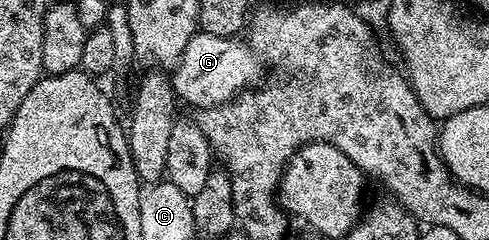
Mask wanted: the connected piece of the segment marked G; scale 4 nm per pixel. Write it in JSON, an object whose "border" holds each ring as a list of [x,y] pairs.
{"border":[[[201,30],[191,37],[172,75],[177,98],[202,99],[207,95],[210,98],[207,100],[214,103],[228,103],[251,85],[257,84],[260,60],[254,50],[240,40],[238,37],[216,37]]]}

